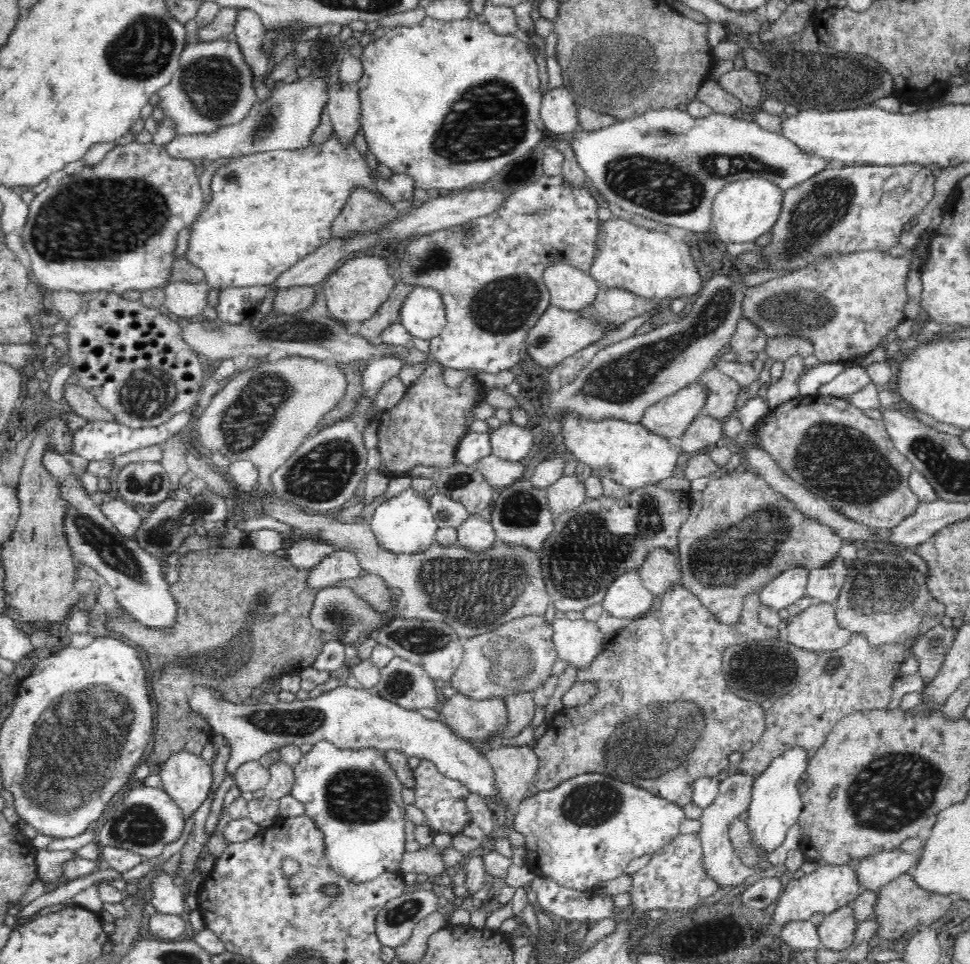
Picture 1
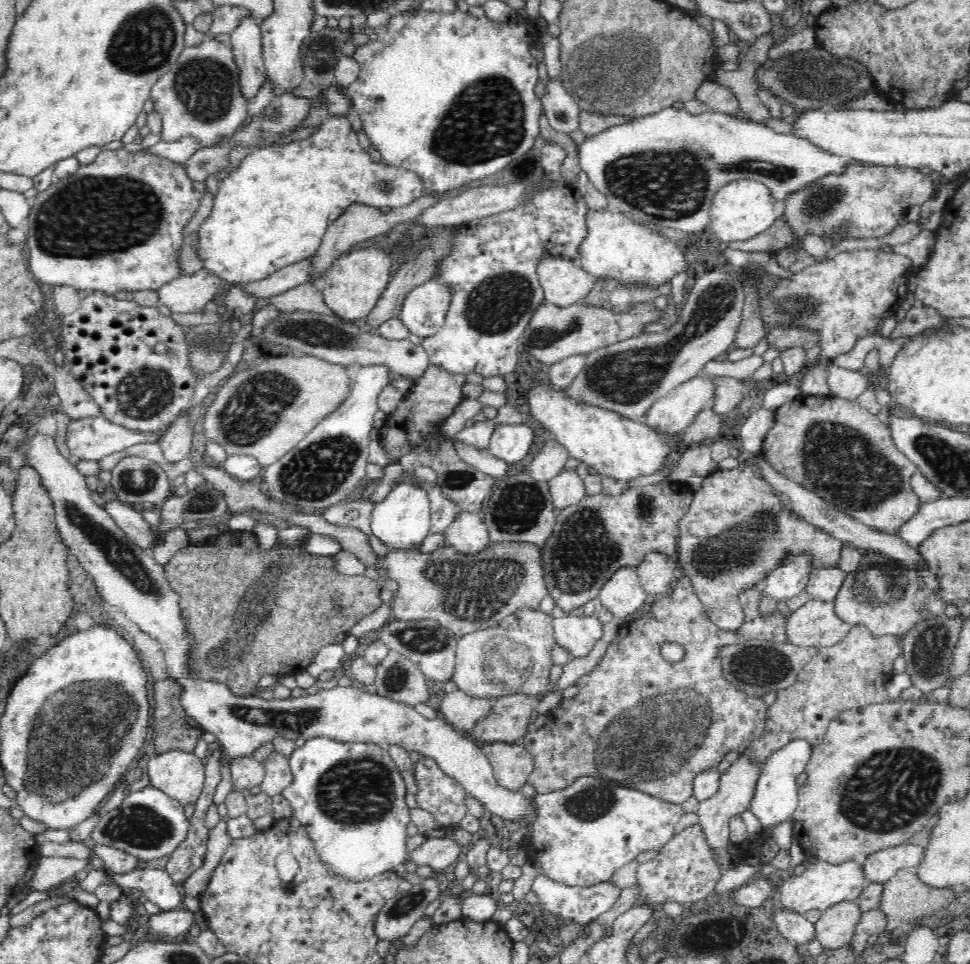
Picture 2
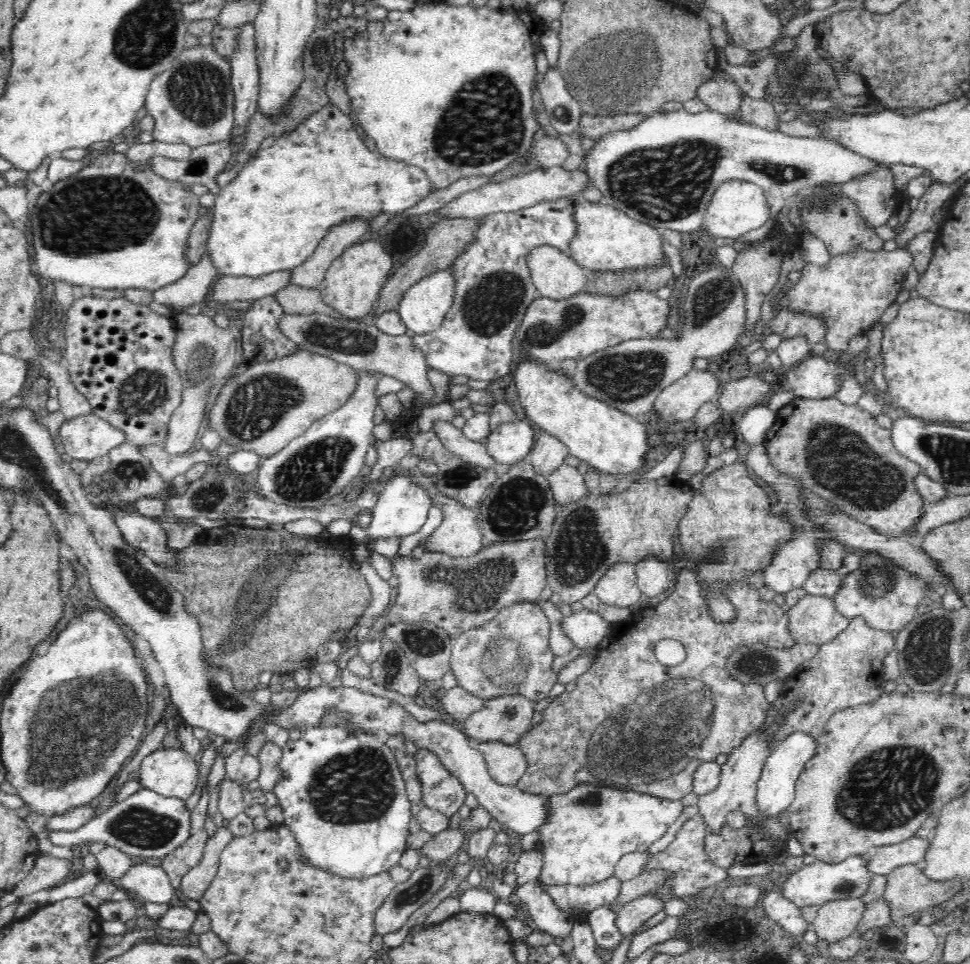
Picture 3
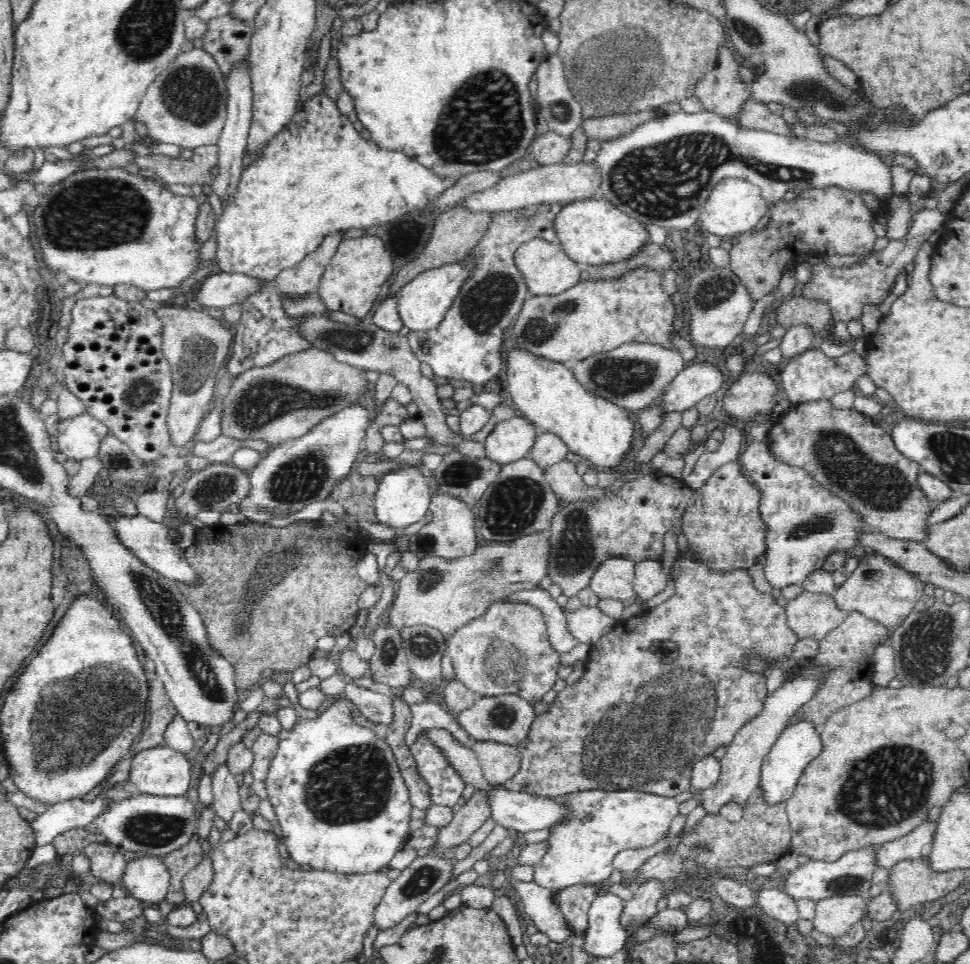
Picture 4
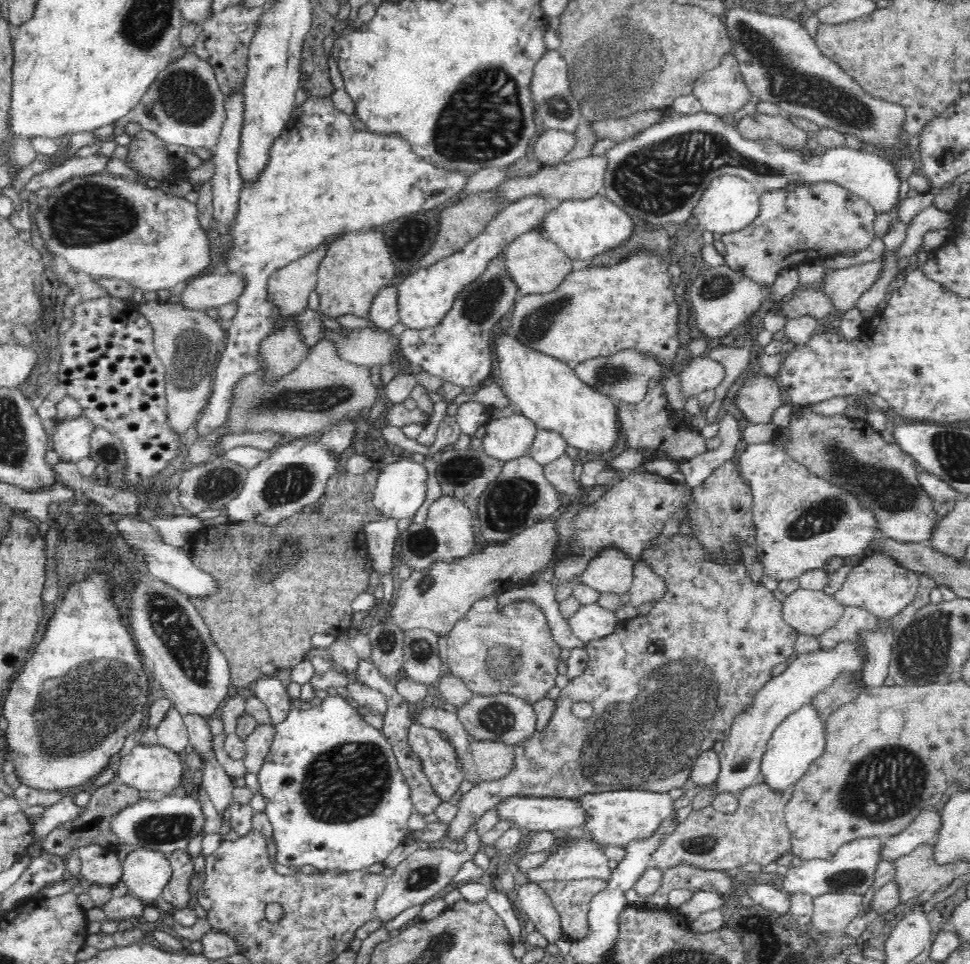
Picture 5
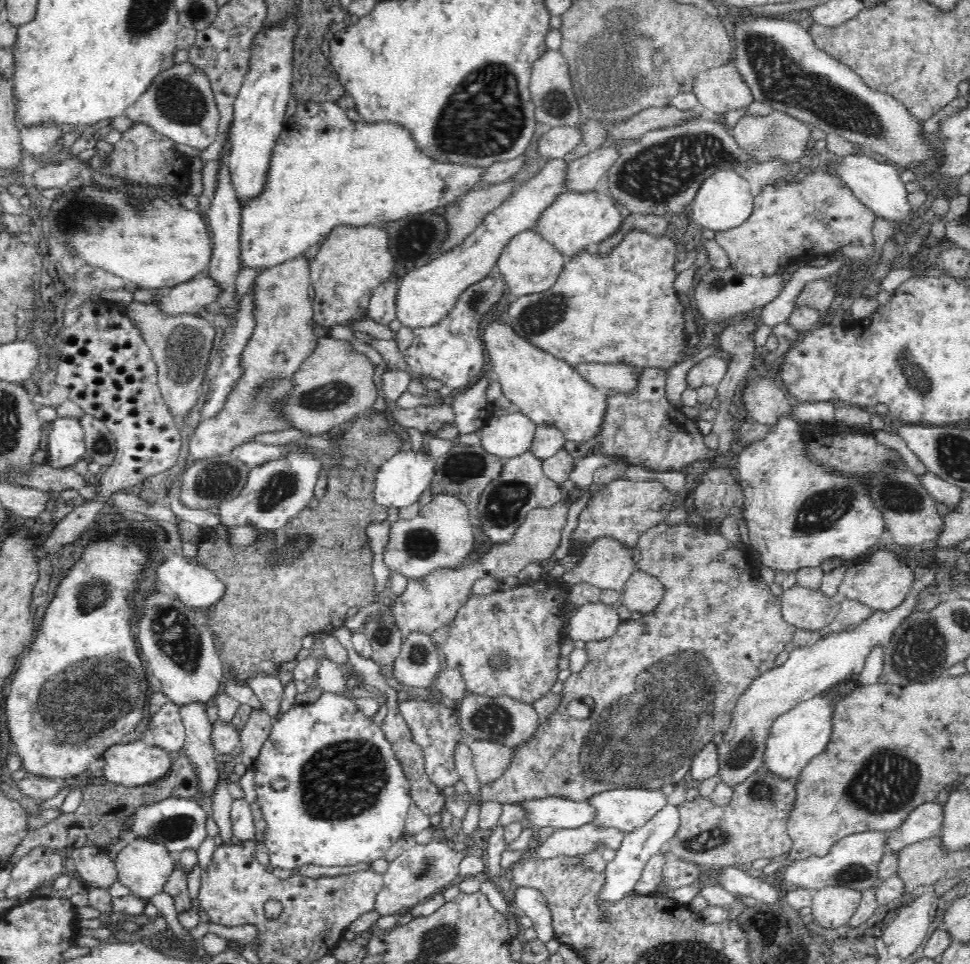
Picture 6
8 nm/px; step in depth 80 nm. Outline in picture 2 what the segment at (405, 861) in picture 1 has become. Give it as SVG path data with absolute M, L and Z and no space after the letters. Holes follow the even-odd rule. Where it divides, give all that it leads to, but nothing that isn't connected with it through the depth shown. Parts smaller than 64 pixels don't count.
M450 836L426 838L415 850L409 852L409 860L417 866L429 866L434 871L442 870L460 856L462 848Z

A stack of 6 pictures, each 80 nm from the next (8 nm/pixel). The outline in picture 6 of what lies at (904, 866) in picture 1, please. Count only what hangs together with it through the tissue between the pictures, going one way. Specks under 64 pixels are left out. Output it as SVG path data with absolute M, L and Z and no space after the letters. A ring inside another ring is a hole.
M936 799L922 801L893 830L888 832L886 847L900 852L912 842L920 842L940 834L944 822L944 805Z

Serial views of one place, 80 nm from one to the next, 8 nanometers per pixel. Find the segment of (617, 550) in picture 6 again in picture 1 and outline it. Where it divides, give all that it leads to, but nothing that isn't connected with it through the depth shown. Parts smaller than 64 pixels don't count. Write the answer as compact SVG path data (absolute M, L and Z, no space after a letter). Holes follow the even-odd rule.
M637 570L626 571L619 574L618 578L610 584L610 588L606 590L606 594L602 598L601 605L614 618L632 620L648 613L654 598L655 596L642 585Z

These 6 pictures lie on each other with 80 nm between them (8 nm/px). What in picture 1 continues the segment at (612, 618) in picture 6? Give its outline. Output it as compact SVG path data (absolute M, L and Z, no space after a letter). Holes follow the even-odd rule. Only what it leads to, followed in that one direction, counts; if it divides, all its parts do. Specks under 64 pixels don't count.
M558 618L553 624L553 643L557 656L568 664L588 668L602 646L601 629L594 622Z

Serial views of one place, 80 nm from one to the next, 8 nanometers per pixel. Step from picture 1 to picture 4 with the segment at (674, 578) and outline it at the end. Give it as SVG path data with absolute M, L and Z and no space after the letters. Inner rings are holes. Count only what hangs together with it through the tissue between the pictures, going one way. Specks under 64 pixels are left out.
M644 560L635 564L634 595L638 600L650 601L666 588L668 578L660 562Z

